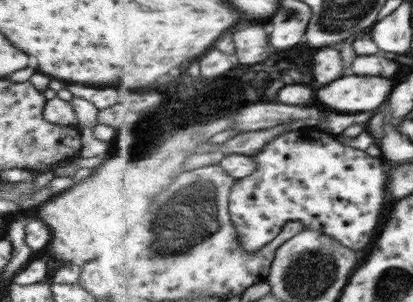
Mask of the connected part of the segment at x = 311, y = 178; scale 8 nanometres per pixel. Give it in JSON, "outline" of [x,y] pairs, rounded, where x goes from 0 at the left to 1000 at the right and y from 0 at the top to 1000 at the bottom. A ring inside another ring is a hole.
{"outline":[[[763,424],[719,427],[714,434],[700,434],[676,447],[656,470],[651,470],[632,500],[613,513],[620,533],[627,540],[625,566],[598,589],[576,593],[576,606],[562,629],[562,669],[559,699],[562,725],[571,742],[576,765],[581,768],[581,791],[588,821],[598,828],[598,838],[622,838],[622,828],[632,828],[661,801],[688,762],[695,742],[707,732],[729,732],[741,742],[743,758],[768,758],[770,765],[797,772],[811,795],[826,798],[838,818],[852,821],[869,834],[869,828],[884,828],[889,815],[898,815],[898,801],[908,801],[903,788],[915,781],[927,742],[935,735],[937,709],[942,705],[942,682],[949,682],[954,662],[947,656],[939,636],[939,603],[944,593],[942,566],[932,556],[932,536],[927,520],[903,520],[898,510],[889,510],[884,497],[874,497],[850,480],[835,477],[823,467],[821,457],[811,457],[811,447],[792,444],[792,437],[777,437],[777,430],[763,430]]]}

